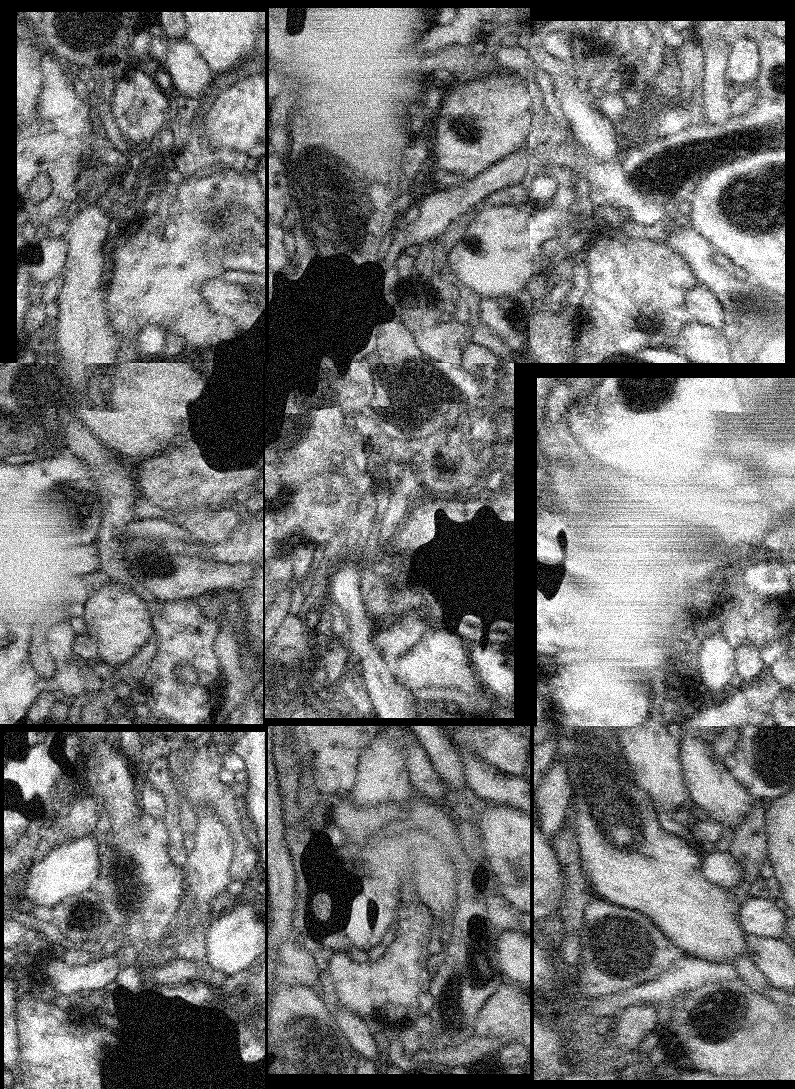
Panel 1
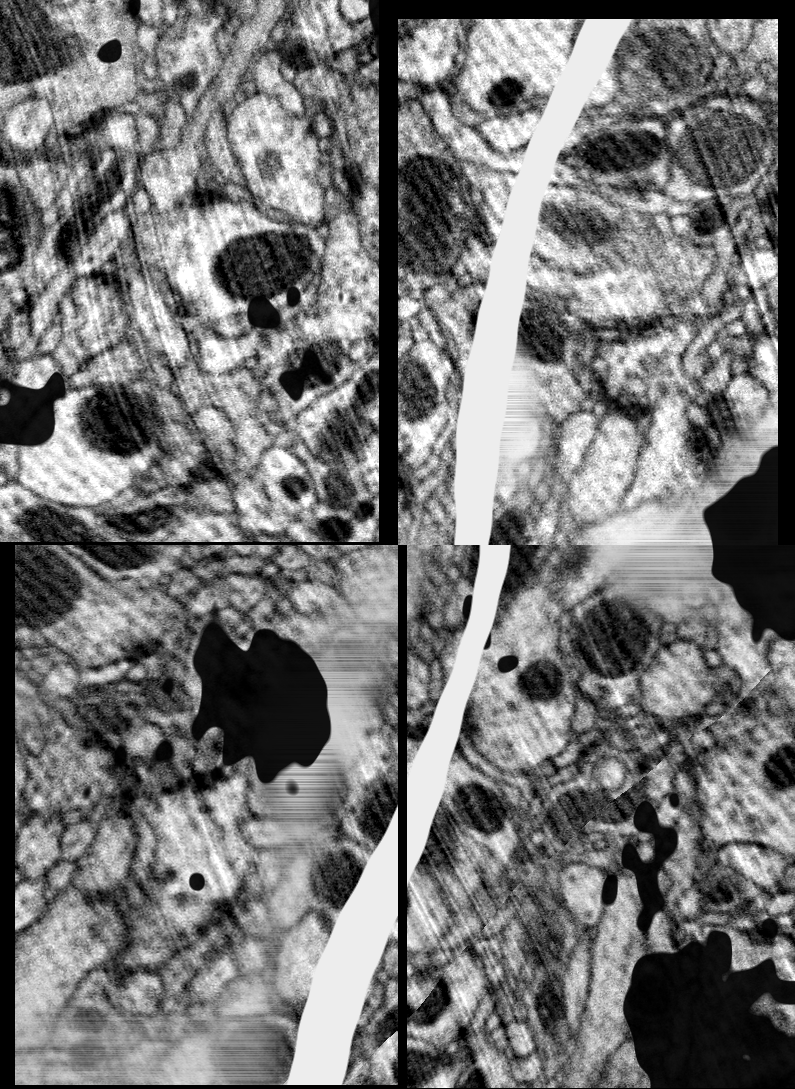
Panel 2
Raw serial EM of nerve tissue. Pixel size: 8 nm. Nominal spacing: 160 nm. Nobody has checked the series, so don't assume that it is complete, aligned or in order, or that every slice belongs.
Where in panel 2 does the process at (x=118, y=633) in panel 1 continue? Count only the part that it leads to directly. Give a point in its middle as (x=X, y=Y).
(x=677, y=686)

